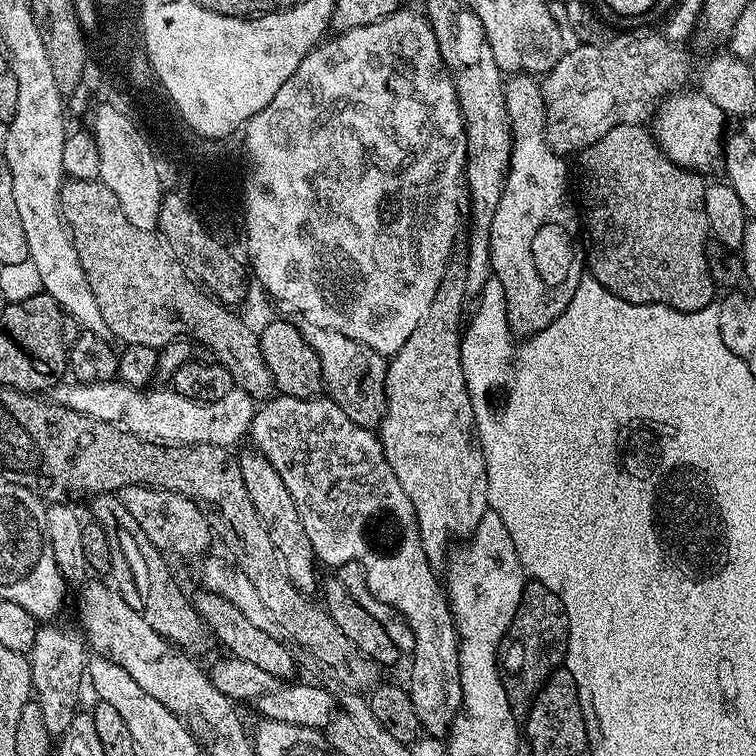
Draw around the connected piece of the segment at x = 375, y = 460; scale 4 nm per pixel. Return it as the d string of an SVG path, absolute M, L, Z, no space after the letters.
M276 394L257 407L250 440L256 443L253 444L255 451L261 452L270 466L282 474L282 482L286 482L294 506L298 506L298 518L302 518L306 538L310 538L317 561L331 566L358 562L364 571L366 586L370 586L370 594L398 610L410 626L414 646L410 653L412 673L406 687L414 702L414 714L418 714L418 722L427 735L447 737L462 702L458 662L460 635L456 632L456 622L452 619L445 591L441 583L439 586L436 582L433 565L428 563L422 550L414 506L410 498L406 498L406 490L402 490L402 482L398 482L390 462L386 462L379 435L371 428L355 424L330 398L294 398Z

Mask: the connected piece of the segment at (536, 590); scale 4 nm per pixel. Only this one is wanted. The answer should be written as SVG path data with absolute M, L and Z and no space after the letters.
M535 582L525 583L522 602L506 634L500 639L498 649L500 677L506 690L506 702L510 702L510 710L517 722L527 720L534 698L549 676L564 664L569 635L570 625L564 601L546 586Z

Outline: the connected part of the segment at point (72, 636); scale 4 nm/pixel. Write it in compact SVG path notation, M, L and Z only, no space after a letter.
M37 627L34 646L30 653L32 665L32 690L35 703L42 710L42 722L46 722L49 737L58 738L70 726L70 718L78 711L80 683L86 680L86 642L75 627Z

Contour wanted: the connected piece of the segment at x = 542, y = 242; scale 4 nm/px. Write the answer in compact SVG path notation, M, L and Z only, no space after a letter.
M532 74L513 75L504 85L504 101L512 127L512 153L502 196L498 198L498 210L494 213L494 226L490 226L492 275L505 292L508 325L516 338L527 338L546 330L546 326L566 310L570 298L574 298L574 290L578 290L578 282L586 275L582 220L568 193L568 164L564 161L567 159L549 147L544 138L540 85L541 81Z

